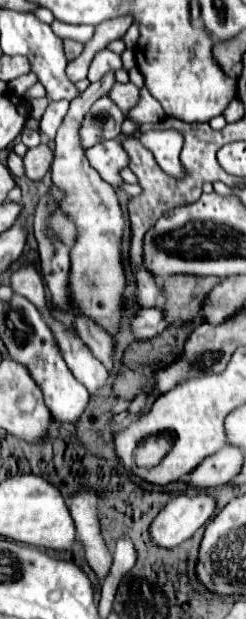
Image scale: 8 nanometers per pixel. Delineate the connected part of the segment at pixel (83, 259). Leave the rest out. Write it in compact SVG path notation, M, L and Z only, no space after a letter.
M110 72L104 80L94 82L70 102L70 110L58 128L56 134L56 160L52 164L52 182L66 192L62 202L62 210L76 222L80 228L80 240L70 250L70 274L68 274L68 290L72 312L62 312L52 308L52 316L64 324L64 328L72 334L78 334L74 326L76 316L84 316L98 326L102 326L110 336L120 332L122 320L122 294L126 290L126 272L122 264L122 240L124 240L124 214L116 196L116 190L110 184L104 184L98 172L88 164L84 156L84 146L80 140L80 126L92 104L110 92L114 86L114 74Z

